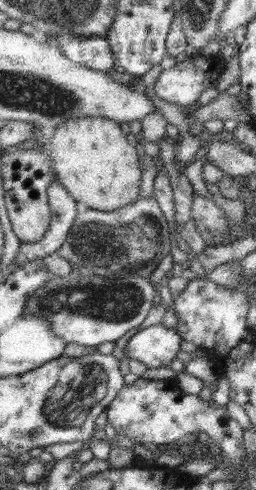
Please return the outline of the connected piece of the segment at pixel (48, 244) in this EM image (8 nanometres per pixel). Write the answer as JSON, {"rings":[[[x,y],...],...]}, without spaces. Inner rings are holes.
{"rings":[[[59,180],[52,182],[49,187],[49,202],[53,211],[50,229],[40,241],[20,247],[20,253],[16,257],[19,267],[58,252],[74,227],[78,217],[78,201]]]}

